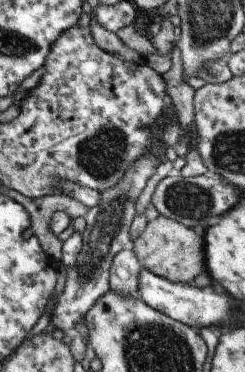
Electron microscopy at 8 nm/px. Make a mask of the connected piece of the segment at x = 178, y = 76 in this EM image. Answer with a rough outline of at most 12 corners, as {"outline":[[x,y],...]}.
{"outline":[[177,43],[161,74],[181,128],[194,118],[194,89],[182,80]]}

